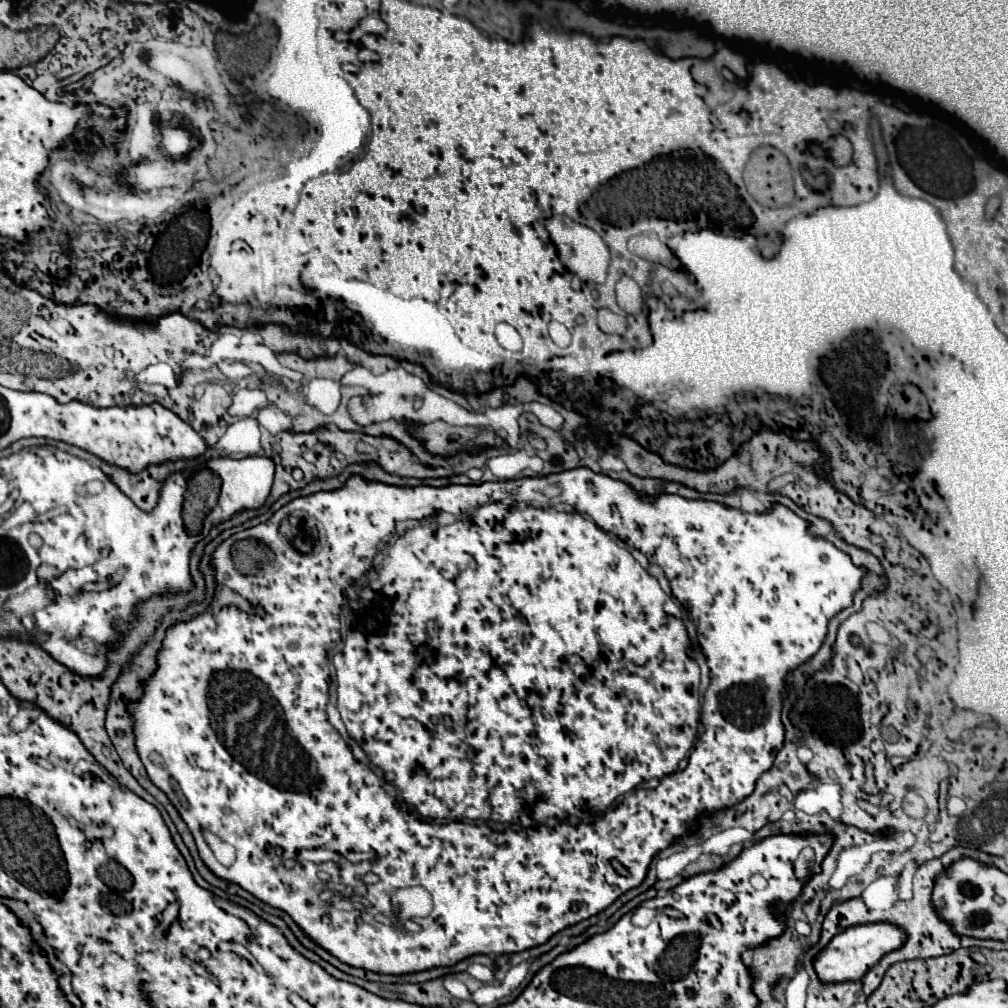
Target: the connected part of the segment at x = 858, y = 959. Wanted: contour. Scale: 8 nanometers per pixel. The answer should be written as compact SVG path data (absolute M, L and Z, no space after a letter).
M875 922L875 924L857 924L851 926L839 936L835 936L827 948L815 960L815 970L821 980L827 982L845 982L845 980L861 980L869 968L873 968L885 954L899 950L907 942L907 932L893 922Z

